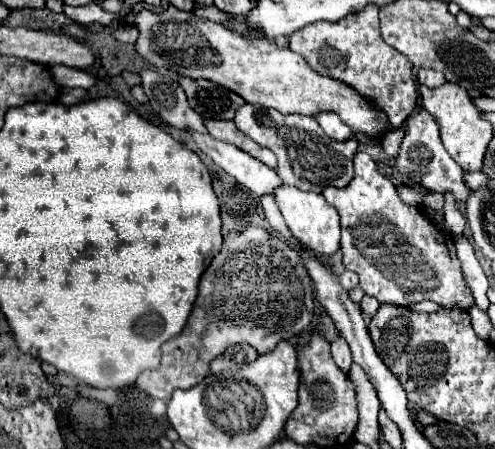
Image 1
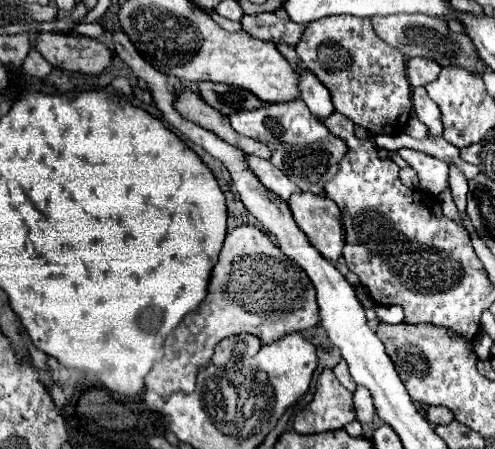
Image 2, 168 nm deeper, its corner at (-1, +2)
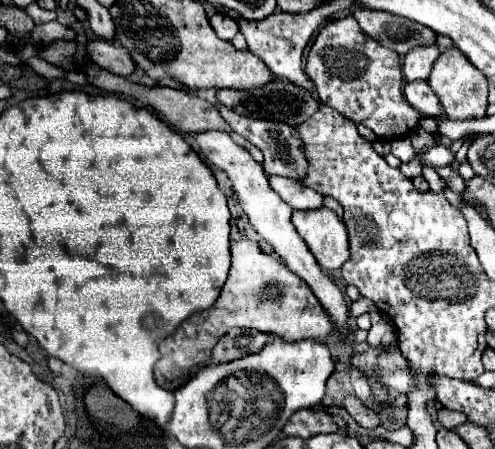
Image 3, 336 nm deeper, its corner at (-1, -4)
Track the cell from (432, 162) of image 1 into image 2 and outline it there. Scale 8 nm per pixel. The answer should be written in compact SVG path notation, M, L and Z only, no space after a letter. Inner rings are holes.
M412 88L412 102L418 118L430 128L430 136L442 134L442 122L440 122L440 108L434 100L426 94L426 88Z

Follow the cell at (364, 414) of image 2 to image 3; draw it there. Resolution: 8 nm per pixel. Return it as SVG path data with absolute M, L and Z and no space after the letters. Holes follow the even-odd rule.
M356 378L356 380L354 380L354 392L356 392L356 398L358 398L360 402L368 402L368 398L370 398L370 388L368 388L366 378Z

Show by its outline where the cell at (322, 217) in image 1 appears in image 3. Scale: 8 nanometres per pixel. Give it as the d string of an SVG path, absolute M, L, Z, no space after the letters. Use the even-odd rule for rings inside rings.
M296 210L292 224L322 270L336 270L350 258L346 226L332 210Z

